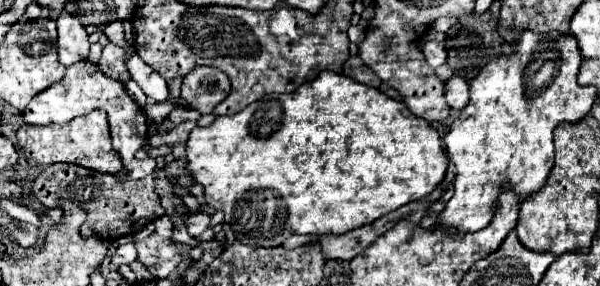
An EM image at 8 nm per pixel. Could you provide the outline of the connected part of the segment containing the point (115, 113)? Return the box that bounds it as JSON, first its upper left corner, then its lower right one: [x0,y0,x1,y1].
[20,61,156,179]

